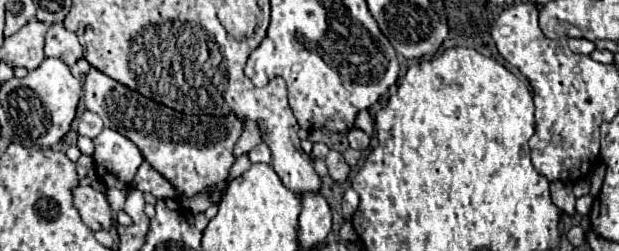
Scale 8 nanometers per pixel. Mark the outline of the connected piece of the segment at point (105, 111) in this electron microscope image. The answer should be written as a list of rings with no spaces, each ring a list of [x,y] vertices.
[[[94,67],[84,81],[84,103],[88,111],[102,117],[104,127],[128,137],[140,149],[142,157],[168,179],[182,197],[194,197],[210,187],[216,187],[220,193],[228,189],[230,167],[236,161],[234,145],[244,129],[244,123],[234,113],[222,117],[184,115],[128,89]]]

